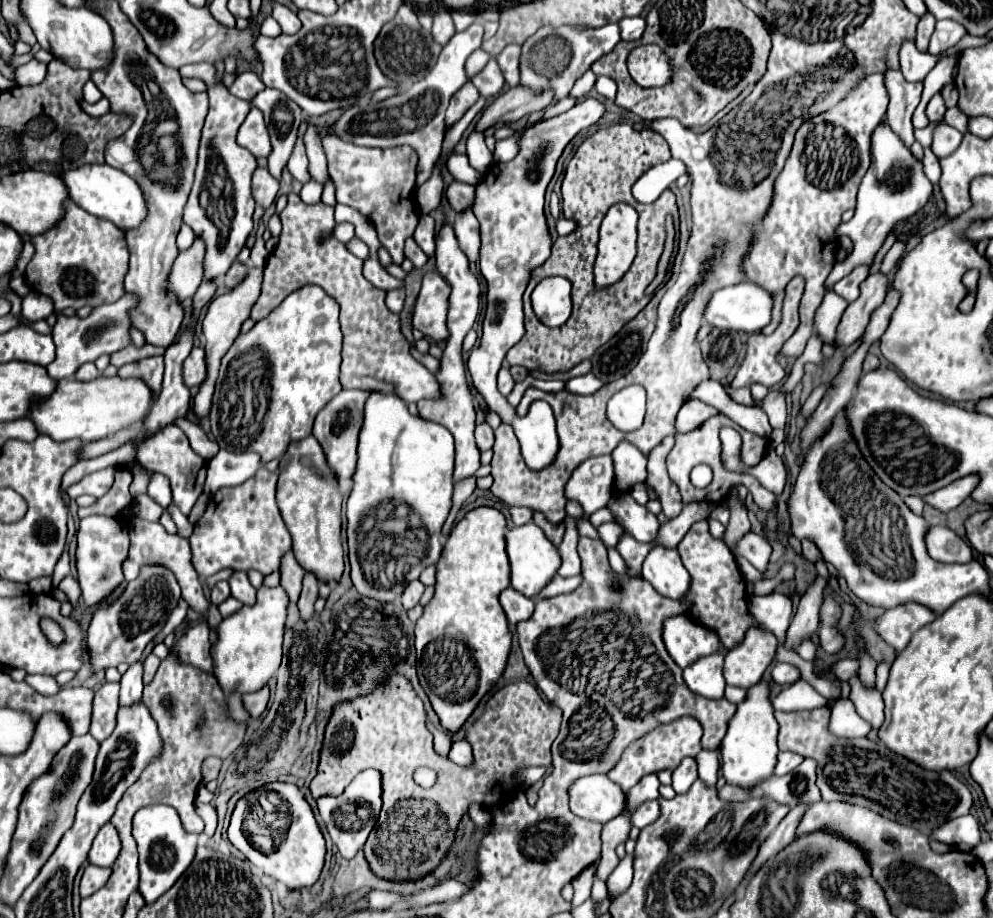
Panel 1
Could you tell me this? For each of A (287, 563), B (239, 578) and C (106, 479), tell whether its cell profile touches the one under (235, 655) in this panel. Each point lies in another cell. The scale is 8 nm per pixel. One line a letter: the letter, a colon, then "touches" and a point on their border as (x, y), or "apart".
A: touches (286, 592)
B: touches (255, 599)
C: apart

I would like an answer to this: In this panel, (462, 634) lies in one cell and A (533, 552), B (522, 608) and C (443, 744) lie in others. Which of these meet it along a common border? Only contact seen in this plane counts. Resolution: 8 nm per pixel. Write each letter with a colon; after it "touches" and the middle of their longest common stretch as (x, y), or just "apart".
A: touches (507, 557)
B: touches (503, 608)
C: touches (447, 729)

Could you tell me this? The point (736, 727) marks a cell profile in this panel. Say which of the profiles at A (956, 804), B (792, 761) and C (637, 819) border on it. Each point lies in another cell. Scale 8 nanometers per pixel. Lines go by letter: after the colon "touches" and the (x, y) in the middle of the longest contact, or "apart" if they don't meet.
A: touches (777, 730)
B: touches (776, 762)
C: apart

